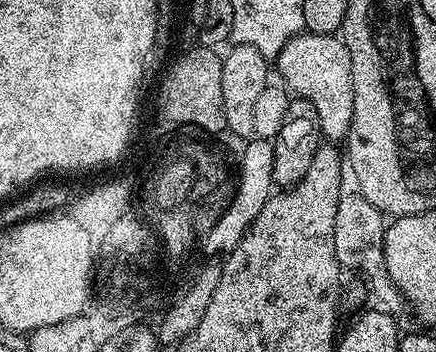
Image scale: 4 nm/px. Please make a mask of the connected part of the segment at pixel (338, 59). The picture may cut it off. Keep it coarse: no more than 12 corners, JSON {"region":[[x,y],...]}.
{"region":[[304,30],[282,83],[313,102],[322,139],[346,141],[353,62],[343,39]]}

